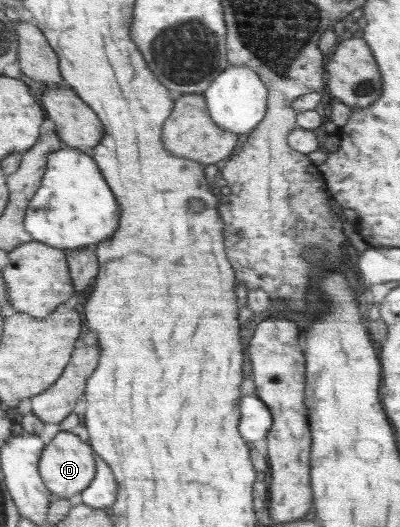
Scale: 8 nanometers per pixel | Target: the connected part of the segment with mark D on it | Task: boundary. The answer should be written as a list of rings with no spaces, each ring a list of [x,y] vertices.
[[[59,432],[49,443],[44,453],[41,454],[39,470],[44,485],[48,487],[53,496],[53,500],[60,498],[70,498],[74,494],[80,493],[91,484],[95,476],[95,451],[92,446],[81,440],[77,434],[71,432]]]

